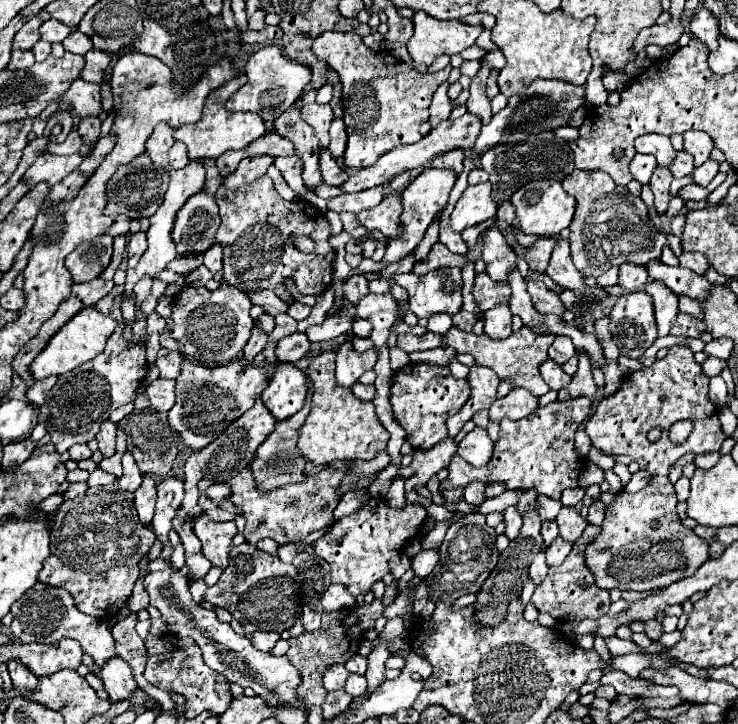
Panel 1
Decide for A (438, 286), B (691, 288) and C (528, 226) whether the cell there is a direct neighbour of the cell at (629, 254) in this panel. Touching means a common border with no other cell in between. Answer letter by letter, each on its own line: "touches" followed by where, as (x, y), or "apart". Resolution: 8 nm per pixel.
A: apart
B: touches (652, 259)
C: touches (574, 202)

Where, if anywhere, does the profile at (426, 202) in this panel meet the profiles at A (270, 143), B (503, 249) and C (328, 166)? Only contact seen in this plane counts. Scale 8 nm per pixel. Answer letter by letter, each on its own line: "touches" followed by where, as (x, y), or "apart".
A: apart
B: apart
C: apart

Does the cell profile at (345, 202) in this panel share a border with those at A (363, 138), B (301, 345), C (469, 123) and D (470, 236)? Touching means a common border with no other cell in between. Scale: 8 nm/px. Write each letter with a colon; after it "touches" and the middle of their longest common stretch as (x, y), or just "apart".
A: apart
B: apart
C: touches (363, 189)
D: apart

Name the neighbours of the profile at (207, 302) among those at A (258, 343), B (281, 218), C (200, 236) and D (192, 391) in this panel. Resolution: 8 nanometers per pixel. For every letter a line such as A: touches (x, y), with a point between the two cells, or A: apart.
A: touches (246, 341)
B: touches (234, 286)
C: apart
D: touches (209, 366)

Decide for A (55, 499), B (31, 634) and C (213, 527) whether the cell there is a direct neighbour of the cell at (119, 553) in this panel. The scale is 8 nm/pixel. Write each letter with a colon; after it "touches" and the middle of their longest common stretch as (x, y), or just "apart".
A: touches (59, 506)
B: touches (73, 600)
C: apart

